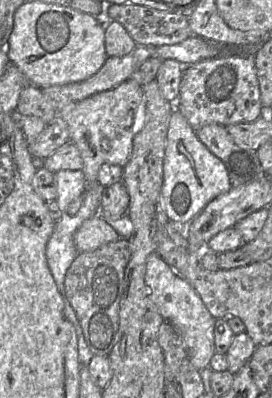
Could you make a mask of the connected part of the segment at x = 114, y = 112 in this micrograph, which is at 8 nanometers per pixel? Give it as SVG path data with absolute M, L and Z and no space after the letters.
M132 79L58 110L57 117L65 121L71 142L80 150L87 182L97 182L99 169L105 162L121 167L126 165L132 153L133 138L145 124L145 114L143 86Z

